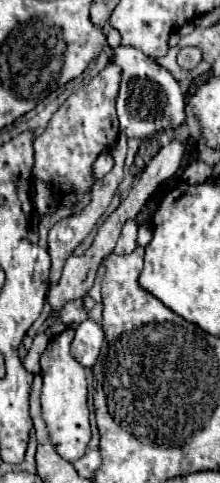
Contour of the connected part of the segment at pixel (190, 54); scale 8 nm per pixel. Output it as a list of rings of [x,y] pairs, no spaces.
[[[184,47],[178,53],[178,65],[186,71],[192,71],[200,63],[200,59],[202,59],[202,53],[196,47]]]

